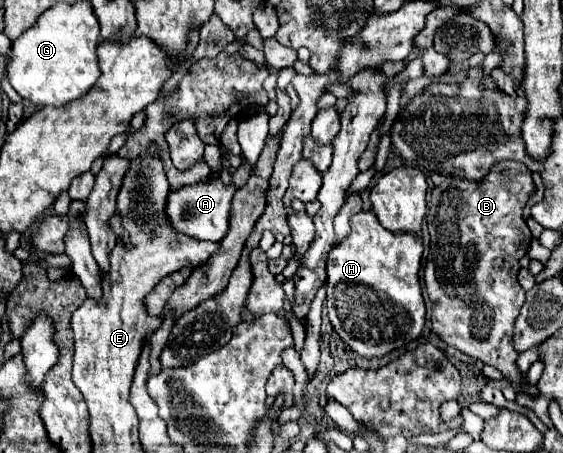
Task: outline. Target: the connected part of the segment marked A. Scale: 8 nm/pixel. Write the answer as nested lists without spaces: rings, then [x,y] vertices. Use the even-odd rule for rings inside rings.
[[[221,181],[213,183],[195,183],[181,187],[173,191],[167,199],[167,217],[171,225],[189,237],[195,239],[209,239],[209,241],[219,241],[227,233],[227,221],[229,221],[229,207],[231,207],[231,197],[235,193],[235,185],[223,185]]]

